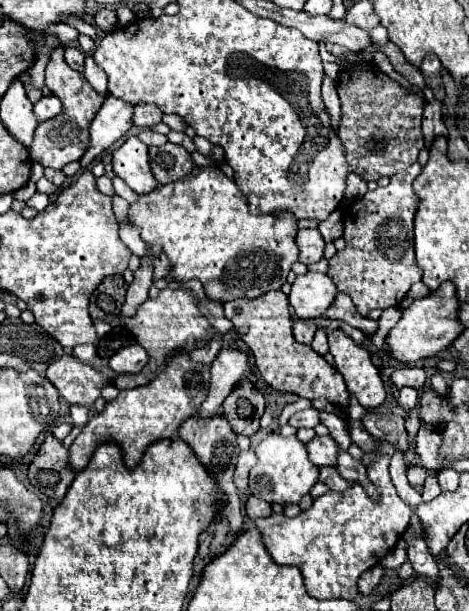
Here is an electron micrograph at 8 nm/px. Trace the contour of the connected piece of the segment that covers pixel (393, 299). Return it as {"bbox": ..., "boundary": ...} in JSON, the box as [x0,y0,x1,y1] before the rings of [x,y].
{"bbox":[328,165,422,317],"boundary":[[[422,165],[412,167],[390,177],[386,187],[368,191],[362,199],[346,207],[344,239],[346,249],[330,259],[328,277],[336,283],[340,293],[350,295],[358,313],[366,317],[372,309],[388,309],[400,305],[408,289],[422,279],[422,269],[414,257],[414,213],[418,197],[412,191],[412,181],[420,175]]]}

